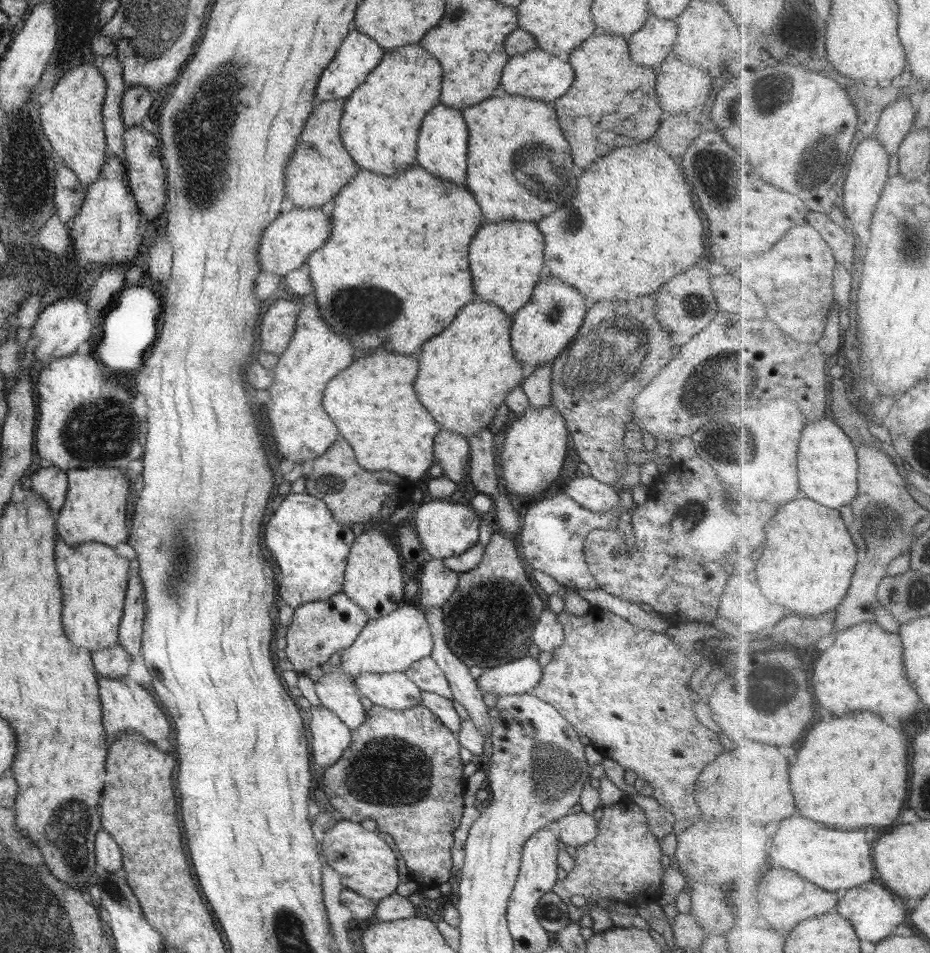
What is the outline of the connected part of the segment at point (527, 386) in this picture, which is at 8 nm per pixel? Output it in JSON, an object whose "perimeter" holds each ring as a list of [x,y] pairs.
{"perimeter":[[[553,361],[540,365],[521,382],[520,387],[532,407],[540,408],[551,404],[552,368]]]}

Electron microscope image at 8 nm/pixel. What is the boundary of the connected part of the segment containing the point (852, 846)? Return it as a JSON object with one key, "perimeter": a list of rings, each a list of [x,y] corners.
{"perimeter":[[[794,816],[784,820],[784,828],[778,832],[776,846],[772,848],[772,858],[826,890],[844,892],[879,879],[874,844],[875,840],[868,840],[868,828],[844,832]]]}

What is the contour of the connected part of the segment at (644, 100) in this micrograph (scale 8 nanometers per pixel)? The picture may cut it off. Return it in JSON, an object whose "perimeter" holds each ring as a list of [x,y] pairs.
{"perimeter":[[[601,31],[589,36],[569,56],[574,68],[572,86],[552,103],[560,129],[570,143],[572,160],[582,170],[616,147],[652,138],[666,116],[656,97],[656,68],[634,63],[626,40]]]}

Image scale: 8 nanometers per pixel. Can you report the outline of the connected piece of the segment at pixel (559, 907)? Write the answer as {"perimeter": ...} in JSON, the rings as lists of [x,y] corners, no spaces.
{"perimeter":[[[552,890],[540,898],[534,913],[538,915],[538,923],[546,931],[558,933],[571,923],[568,908],[562,898]]]}

